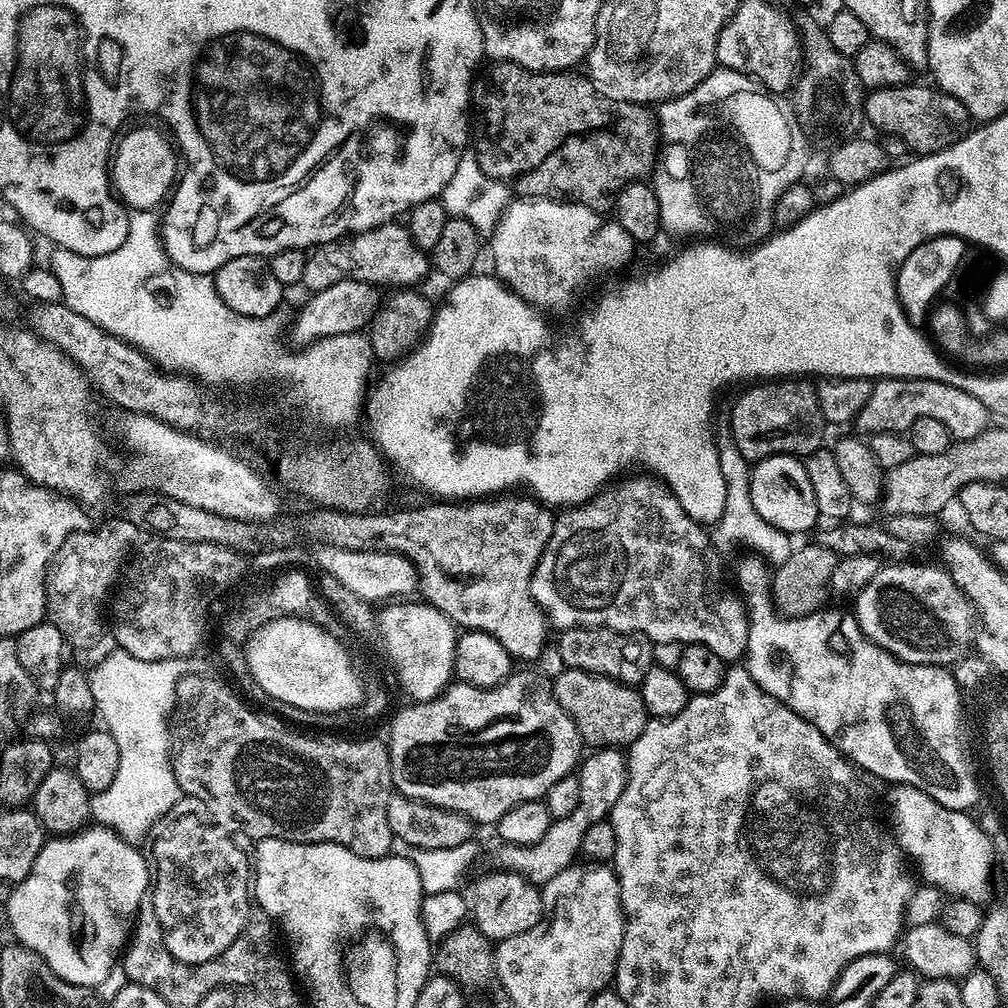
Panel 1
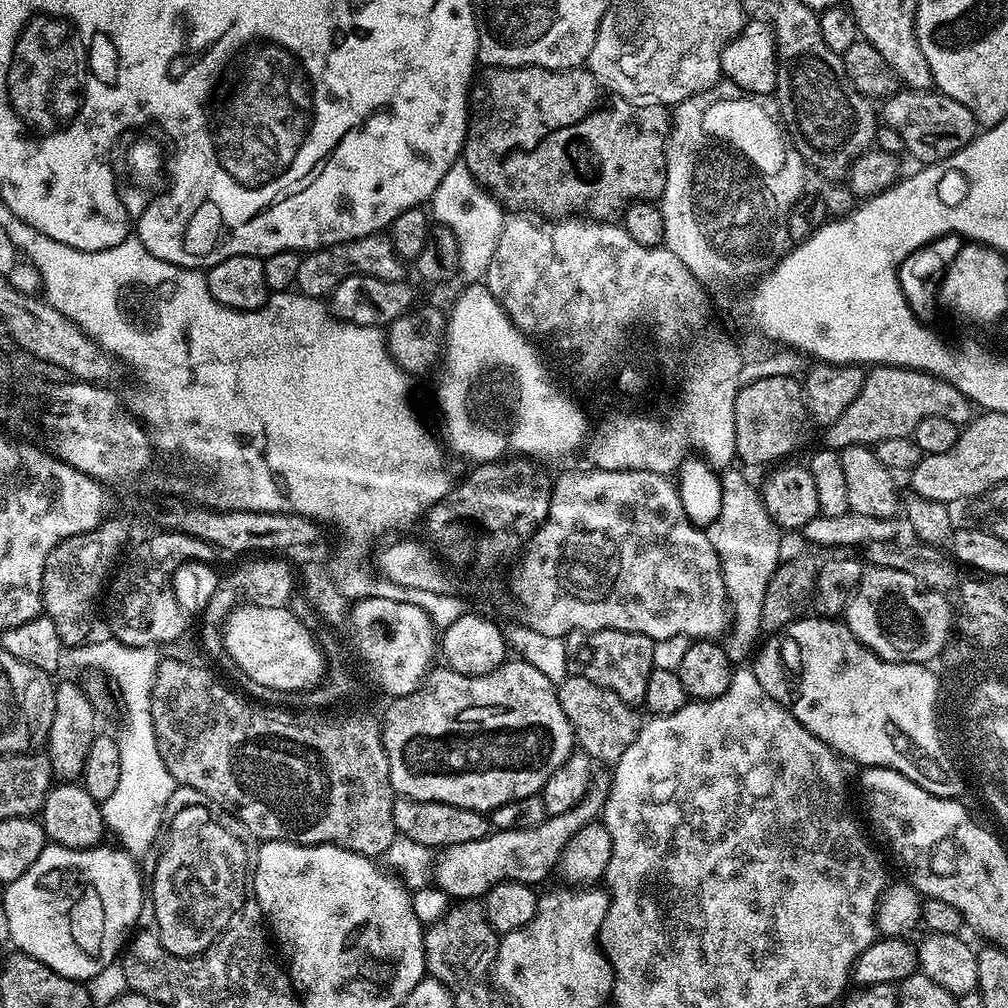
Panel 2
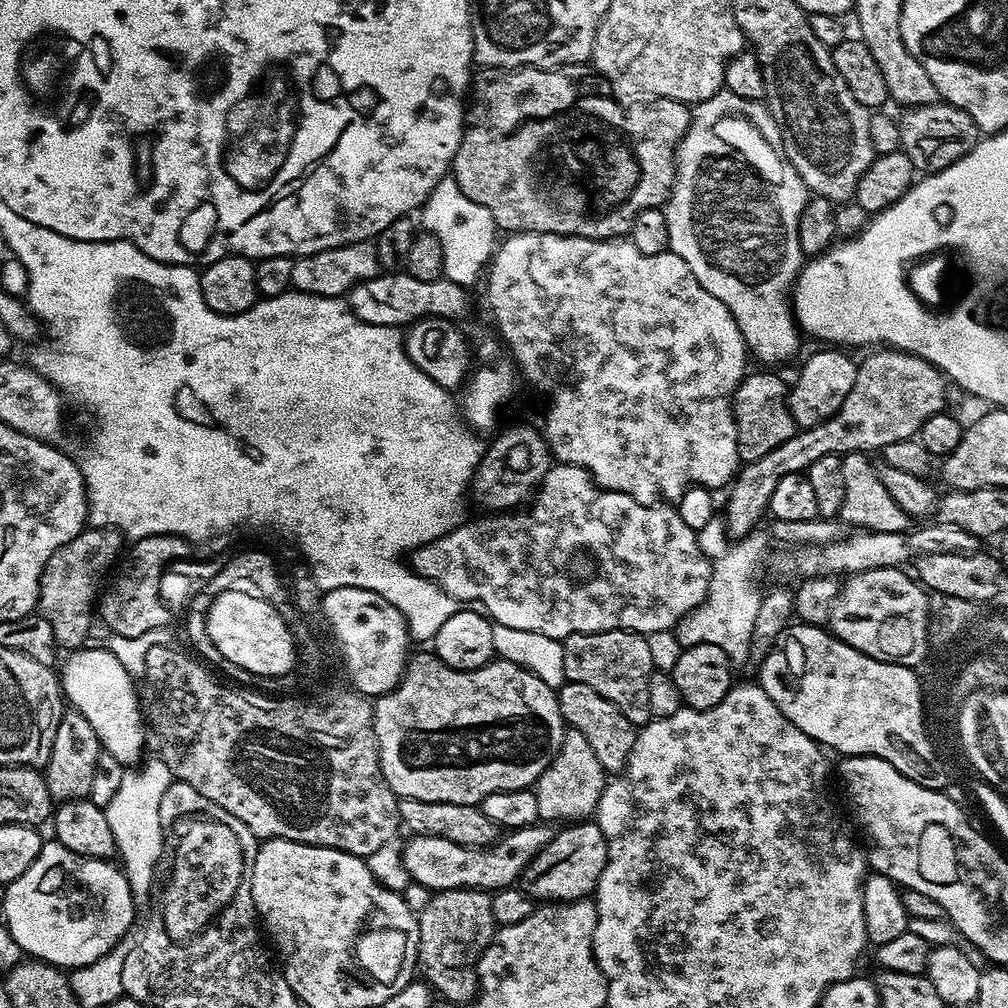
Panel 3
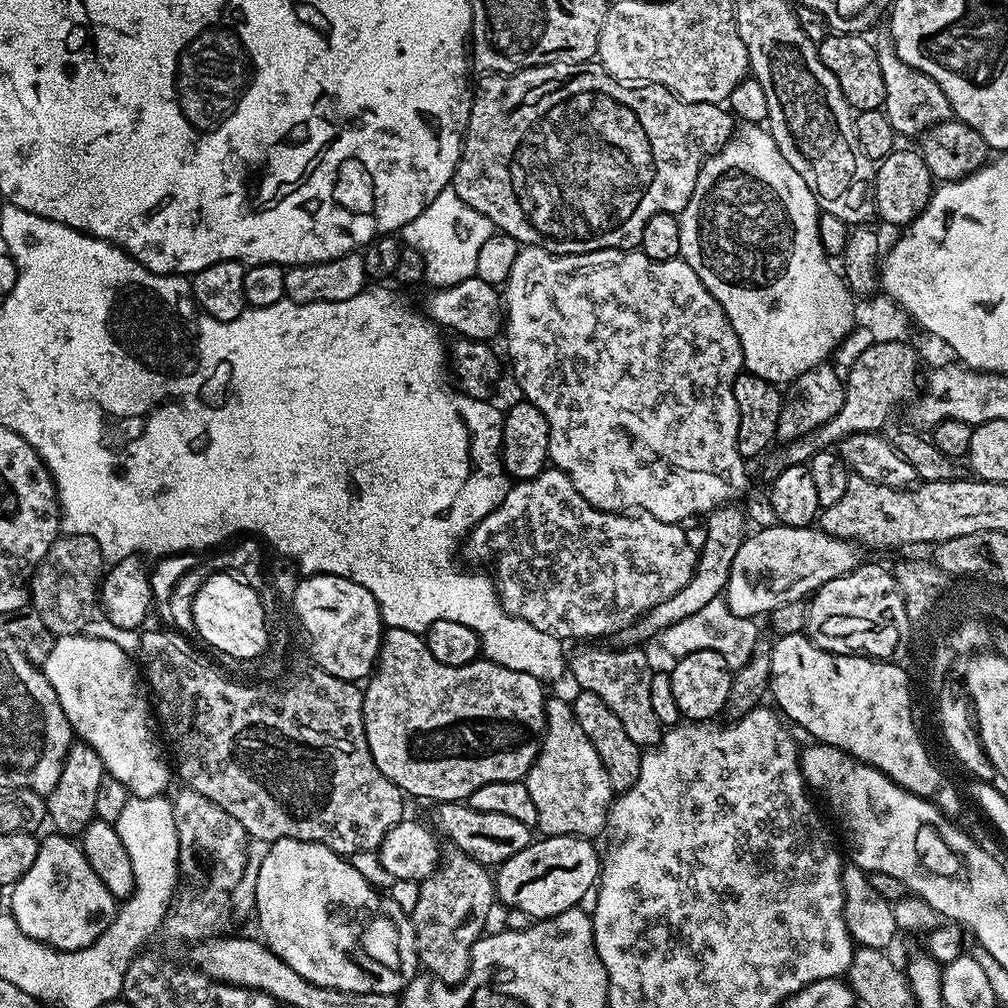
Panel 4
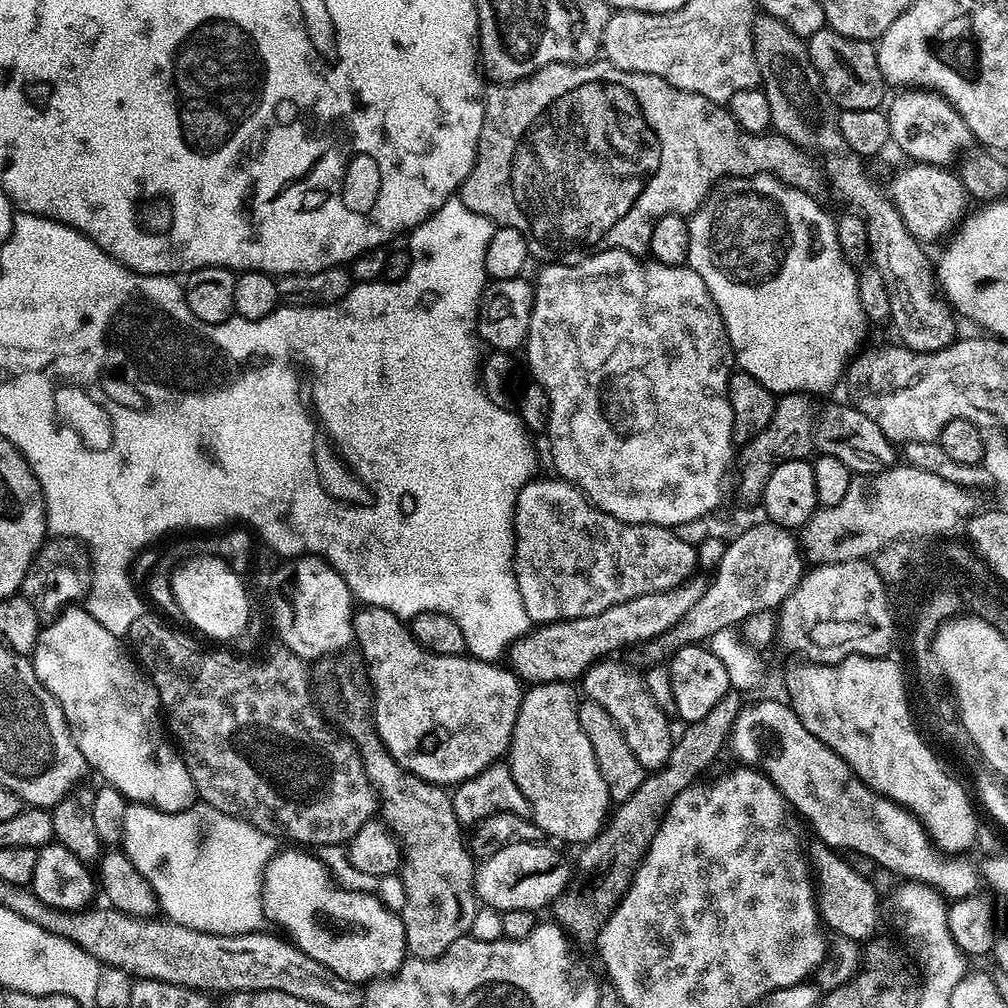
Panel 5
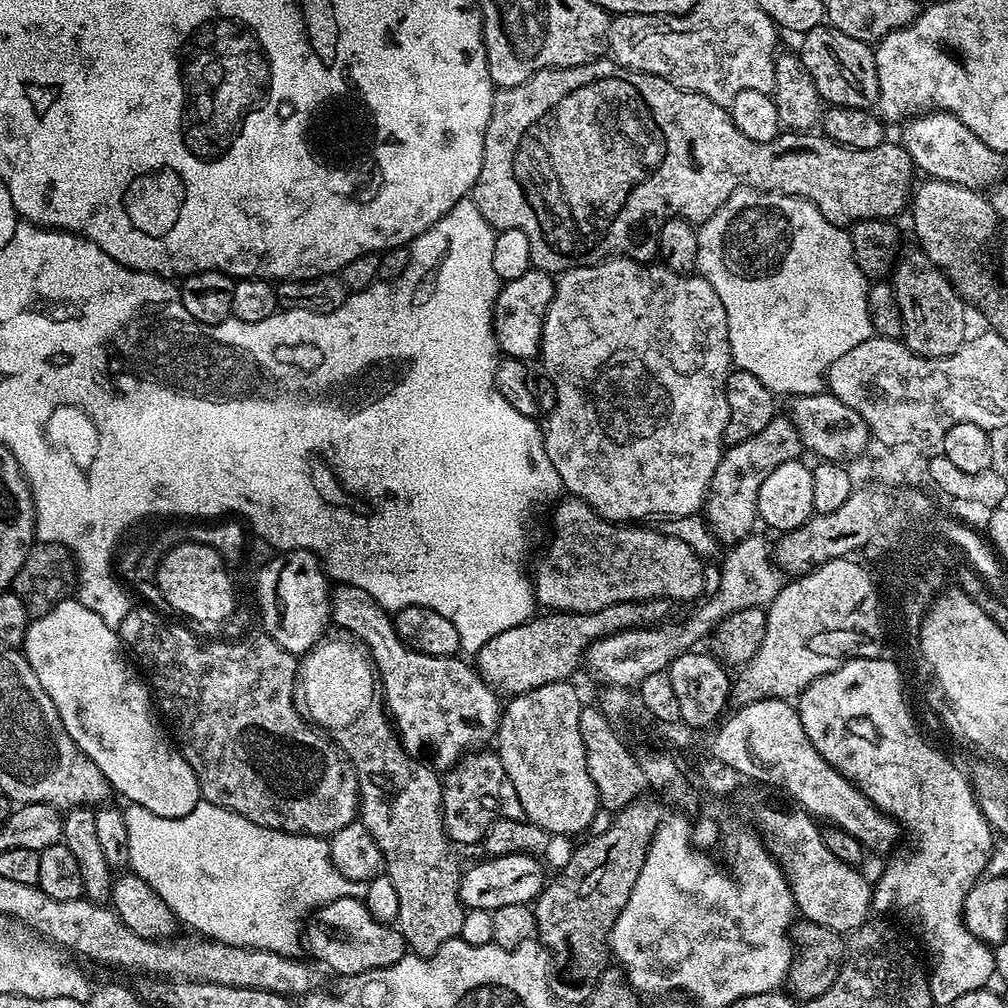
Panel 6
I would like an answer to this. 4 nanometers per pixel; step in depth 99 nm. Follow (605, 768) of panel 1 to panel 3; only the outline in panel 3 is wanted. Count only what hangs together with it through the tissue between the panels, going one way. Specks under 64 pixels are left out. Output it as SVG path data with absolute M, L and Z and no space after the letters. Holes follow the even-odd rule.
M537 822L529 828L518 828L501 835L496 843L488 848L471 848L458 842L450 842L450 838L437 836L412 836L404 844L404 865L408 871L409 881L432 889L433 893L454 890L455 888L479 888L481 890L499 890L513 887L523 877L526 866L544 847L552 841L553 829L547 823Z

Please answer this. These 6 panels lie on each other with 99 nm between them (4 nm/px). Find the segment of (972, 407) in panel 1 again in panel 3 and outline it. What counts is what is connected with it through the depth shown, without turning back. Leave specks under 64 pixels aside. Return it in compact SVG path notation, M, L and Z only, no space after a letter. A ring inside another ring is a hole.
M887 346L869 352L872 353L856 365L854 386L850 386L850 394L846 394L846 402L842 402L840 409L829 420L824 420L813 428L797 430L793 436L786 438L786 442L782 442L782 446L774 446L770 454L762 454L762 458L747 461L737 471L727 489L728 501L725 502L724 512L722 512L722 519L730 537L744 537L755 531L759 525L756 523L763 518L764 512L766 516L769 511L768 503L774 494L774 489L777 488L778 482L782 482L782 478L786 478L786 474L807 473L810 462L818 462L818 458L826 458L826 454L841 457L845 452L879 453L886 446L890 446L890 442L913 439L919 433L922 422L926 422L926 418L945 411L947 404L944 403L948 400L948 392L944 389L946 377L934 365L926 362L921 356Z

